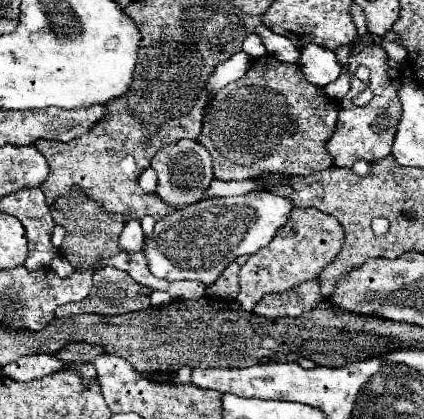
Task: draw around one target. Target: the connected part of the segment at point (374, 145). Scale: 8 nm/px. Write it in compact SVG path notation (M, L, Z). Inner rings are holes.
M367 46L361 50L351 50L349 56L349 74L351 74L351 90L349 94L337 102L337 126L333 136L327 140L325 148L329 150L333 164L341 166L341 168L351 168L353 162L357 160L365 160L365 162L373 162L373 160L381 160L385 156L391 154L391 146L393 146L393 138L395 138L395 130L397 130L397 120L401 118L401 104L397 100L397 88L401 86L401 72L399 70L391 70L387 66L387 52L381 46ZM359 66L367 66L369 68L369 82L361 82L355 76L355 70ZM363 90L371 90L373 98L367 106L355 106L351 100L353 96L357 96Z

